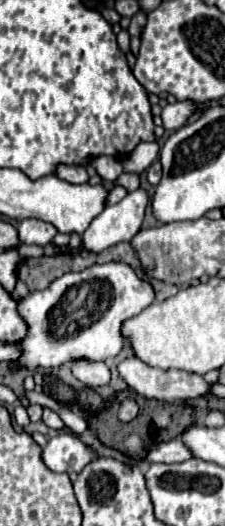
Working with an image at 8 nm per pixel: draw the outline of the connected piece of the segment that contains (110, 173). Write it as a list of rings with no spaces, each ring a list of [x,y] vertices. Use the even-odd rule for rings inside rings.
[[[99,156],[91,164],[95,166],[95,170],[97,170],[97,174],[101,176],[103,182],[115,182],[123,174],[121,162],[113,156]]]

